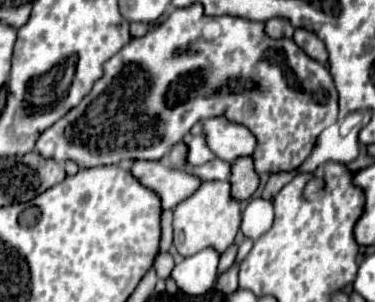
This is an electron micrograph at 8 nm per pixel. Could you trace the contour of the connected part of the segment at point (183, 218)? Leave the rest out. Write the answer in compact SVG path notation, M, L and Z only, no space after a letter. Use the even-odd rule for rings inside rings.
M202 182L202 186L190 198L186 198L174 208L174 246L182 256L192 256L204 248L214 248L218 254L222 254L228 246L234 244L238 230L240 230L240 204L230 194L230 182Z

